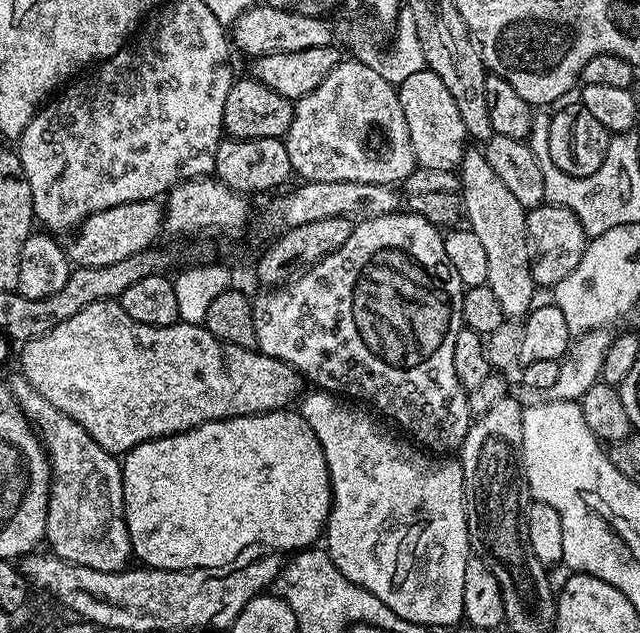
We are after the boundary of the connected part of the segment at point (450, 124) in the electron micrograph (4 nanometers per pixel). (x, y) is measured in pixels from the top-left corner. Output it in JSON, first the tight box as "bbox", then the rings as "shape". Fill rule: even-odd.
{"bbox":[397,68,468,171],"shape":[[[424,68],[408,76],[408,80],[404,80],[401,86],[397,87],[397,91],[417,165],[457,171],[468,149],[468,135],[464,128],[464,120],[460,120],[460,112],[456,109],[456,100],[452,100],[444,80],[440,80],[436,72]]]}

